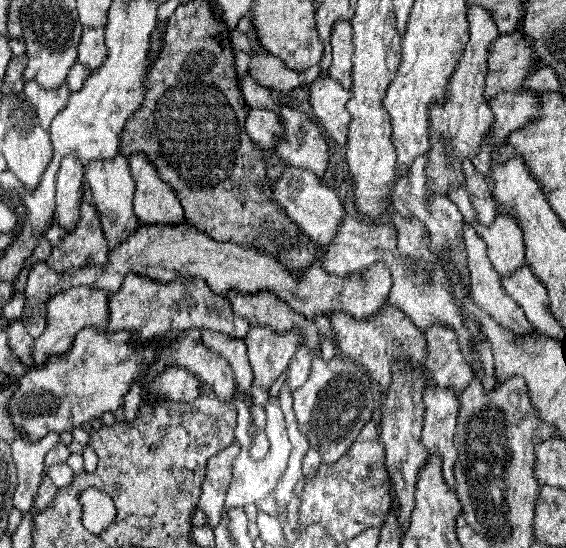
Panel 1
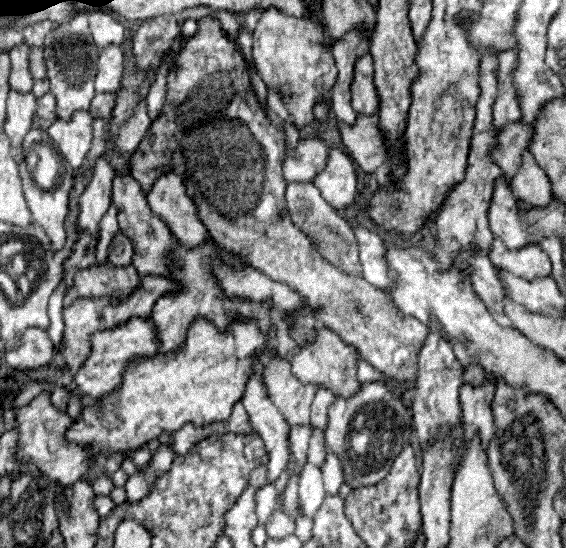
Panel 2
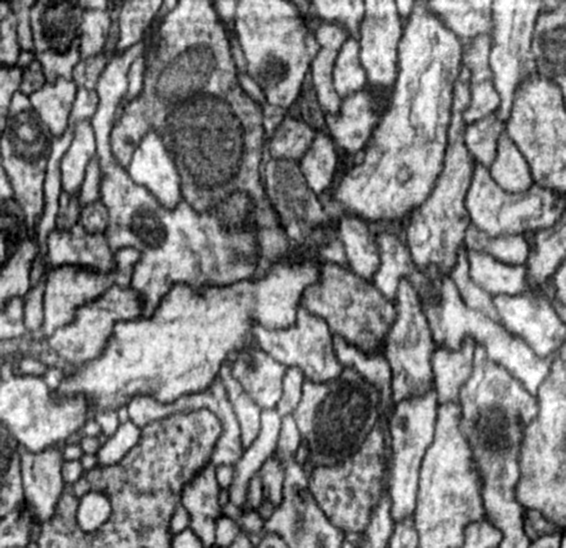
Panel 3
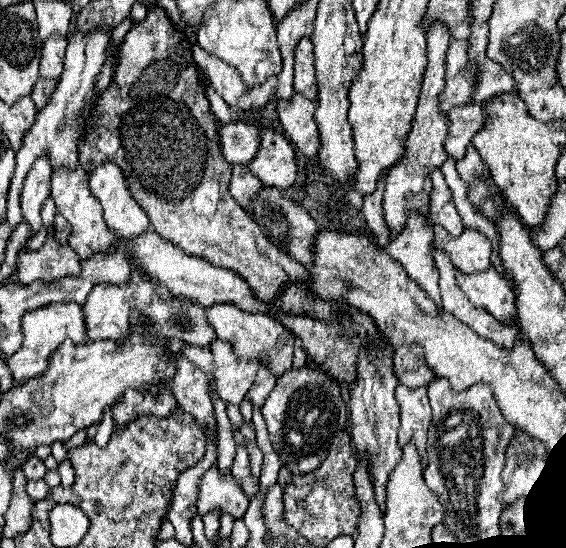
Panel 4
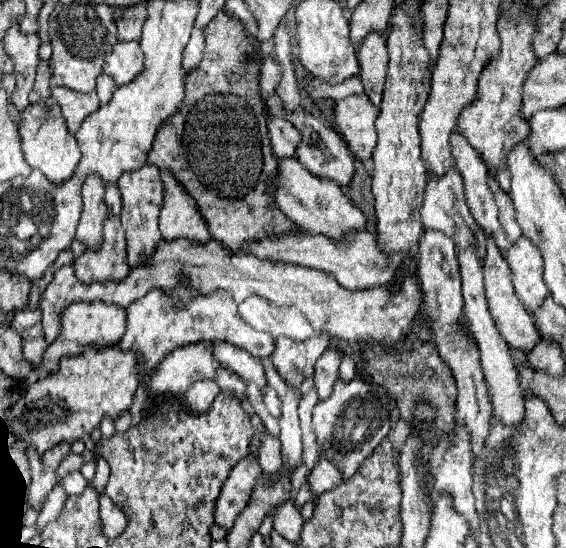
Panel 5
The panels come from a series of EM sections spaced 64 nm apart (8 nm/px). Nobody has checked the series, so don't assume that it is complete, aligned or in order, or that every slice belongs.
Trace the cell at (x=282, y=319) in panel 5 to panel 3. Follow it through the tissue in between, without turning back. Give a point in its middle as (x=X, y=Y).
(x=308, y=345)

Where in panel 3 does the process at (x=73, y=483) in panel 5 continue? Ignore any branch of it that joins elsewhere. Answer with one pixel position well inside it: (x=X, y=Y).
(x=72, y=471)

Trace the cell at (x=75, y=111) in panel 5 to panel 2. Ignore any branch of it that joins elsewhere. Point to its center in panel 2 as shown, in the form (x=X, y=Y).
(x=74, y=137)

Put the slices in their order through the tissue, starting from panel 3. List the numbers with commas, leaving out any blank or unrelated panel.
3, 2, 4, 1, 5

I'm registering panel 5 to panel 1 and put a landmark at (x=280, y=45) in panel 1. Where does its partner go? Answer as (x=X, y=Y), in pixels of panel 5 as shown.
(x=312, y=62)

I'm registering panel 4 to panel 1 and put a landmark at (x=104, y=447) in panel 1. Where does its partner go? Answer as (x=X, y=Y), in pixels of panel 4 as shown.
(x=76, y=462)

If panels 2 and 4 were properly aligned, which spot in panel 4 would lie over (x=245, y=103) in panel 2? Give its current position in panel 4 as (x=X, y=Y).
(x=189, y=88)

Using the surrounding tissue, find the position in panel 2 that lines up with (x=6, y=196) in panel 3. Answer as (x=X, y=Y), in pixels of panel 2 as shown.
(x=29, y=232)

